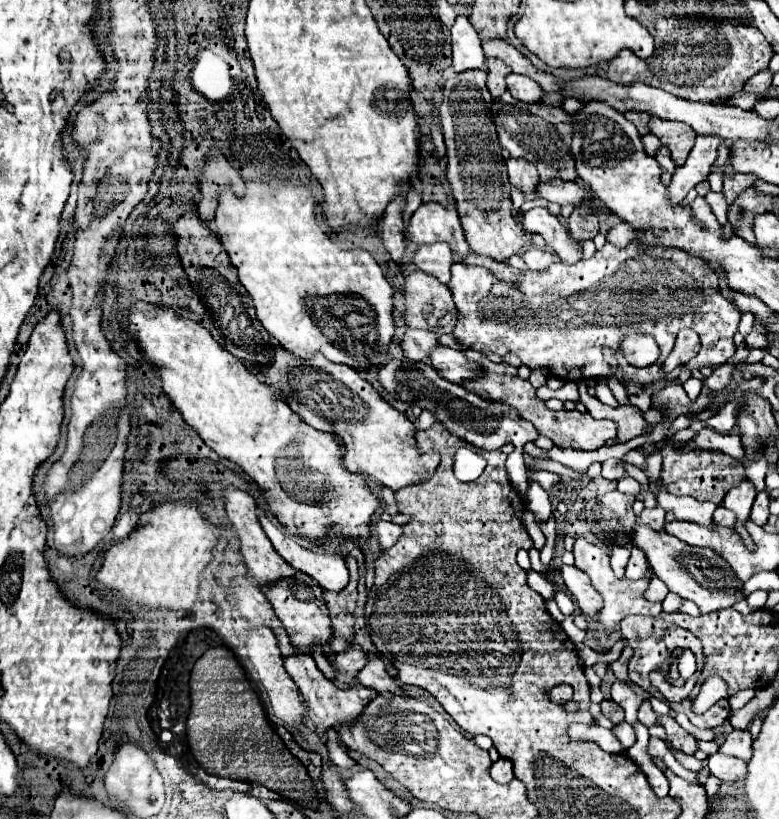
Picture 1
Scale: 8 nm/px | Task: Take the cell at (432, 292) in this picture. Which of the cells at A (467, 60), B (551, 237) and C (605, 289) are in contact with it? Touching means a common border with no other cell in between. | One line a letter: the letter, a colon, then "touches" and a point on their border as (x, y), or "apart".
A: apart
B: apart
C: touches (455, 306)

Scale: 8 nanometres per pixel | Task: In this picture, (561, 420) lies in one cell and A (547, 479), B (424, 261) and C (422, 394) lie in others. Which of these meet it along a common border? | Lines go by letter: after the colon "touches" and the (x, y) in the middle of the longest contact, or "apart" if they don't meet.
A: apart
B: apart
C: touches (507, 404)

